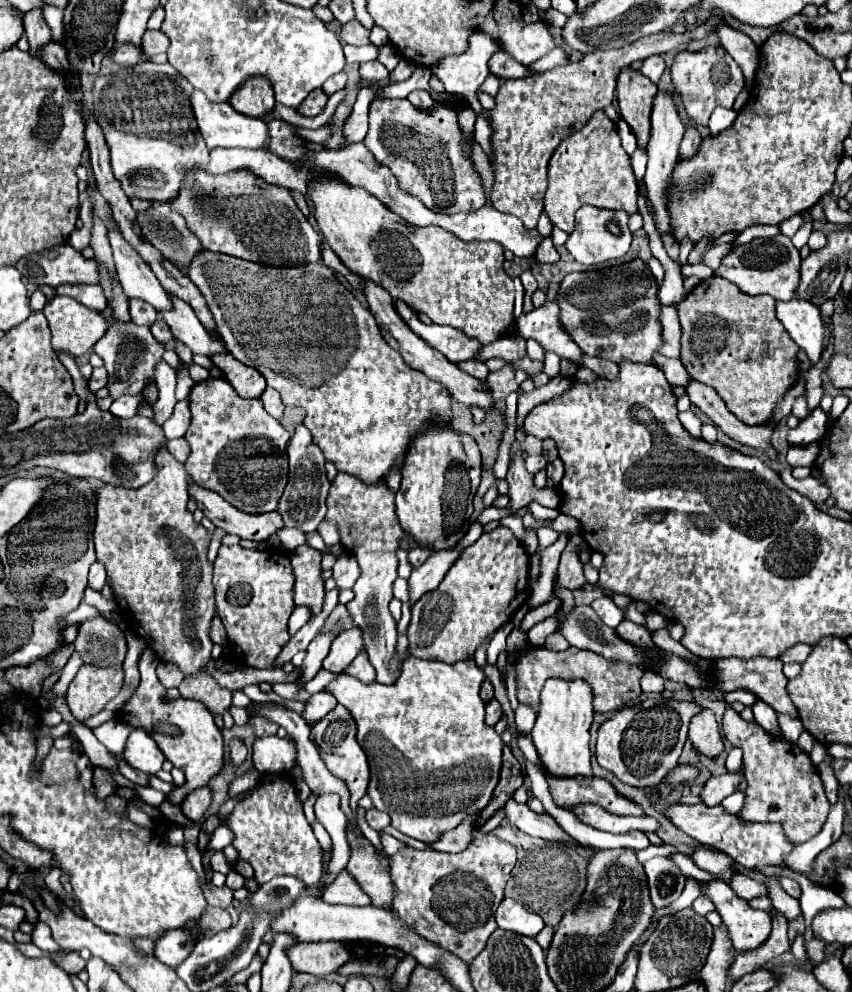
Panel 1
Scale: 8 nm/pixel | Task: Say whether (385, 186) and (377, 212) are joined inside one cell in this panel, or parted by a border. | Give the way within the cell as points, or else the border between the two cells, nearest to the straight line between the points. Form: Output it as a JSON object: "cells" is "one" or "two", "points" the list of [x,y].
{"cells":"two","points":[[345,183],[349,184],[349,187],[365,189],[365,191],[374,195],[393,213],[400,215],[407,225],[415,226]]}

